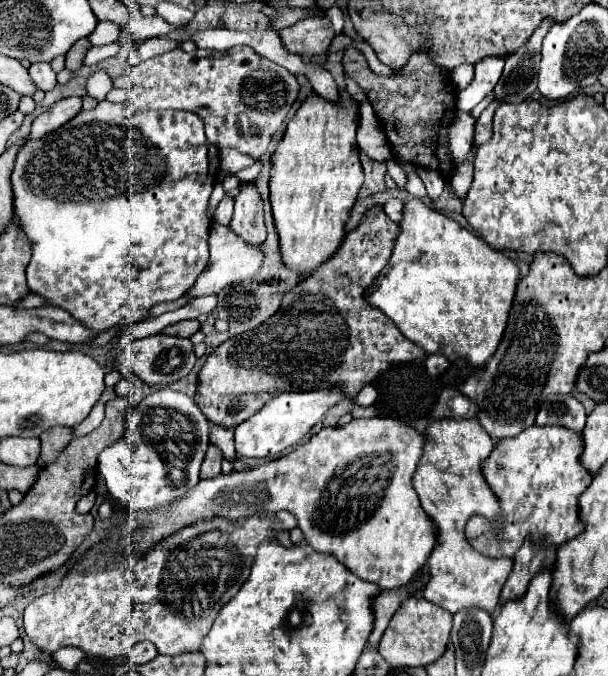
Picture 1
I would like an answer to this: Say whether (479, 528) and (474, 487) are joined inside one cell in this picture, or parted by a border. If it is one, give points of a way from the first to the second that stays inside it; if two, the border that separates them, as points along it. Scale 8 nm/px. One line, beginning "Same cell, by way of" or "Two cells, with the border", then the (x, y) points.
Two cells, with the border (498, 523), (489, 522), (480, 516), (471, 518), (466, 527), (466, 535), (471, 546), (475, 547)

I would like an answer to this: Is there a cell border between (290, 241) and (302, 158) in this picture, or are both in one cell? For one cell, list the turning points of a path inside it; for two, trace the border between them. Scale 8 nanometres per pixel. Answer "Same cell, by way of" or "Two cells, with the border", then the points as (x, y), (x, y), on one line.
Same cell, by way of (283, 210)

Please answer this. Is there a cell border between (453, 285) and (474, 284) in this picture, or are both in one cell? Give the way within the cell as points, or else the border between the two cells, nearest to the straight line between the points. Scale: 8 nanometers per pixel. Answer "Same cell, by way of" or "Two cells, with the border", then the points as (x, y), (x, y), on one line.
Same cell, by way of (463, 283)

